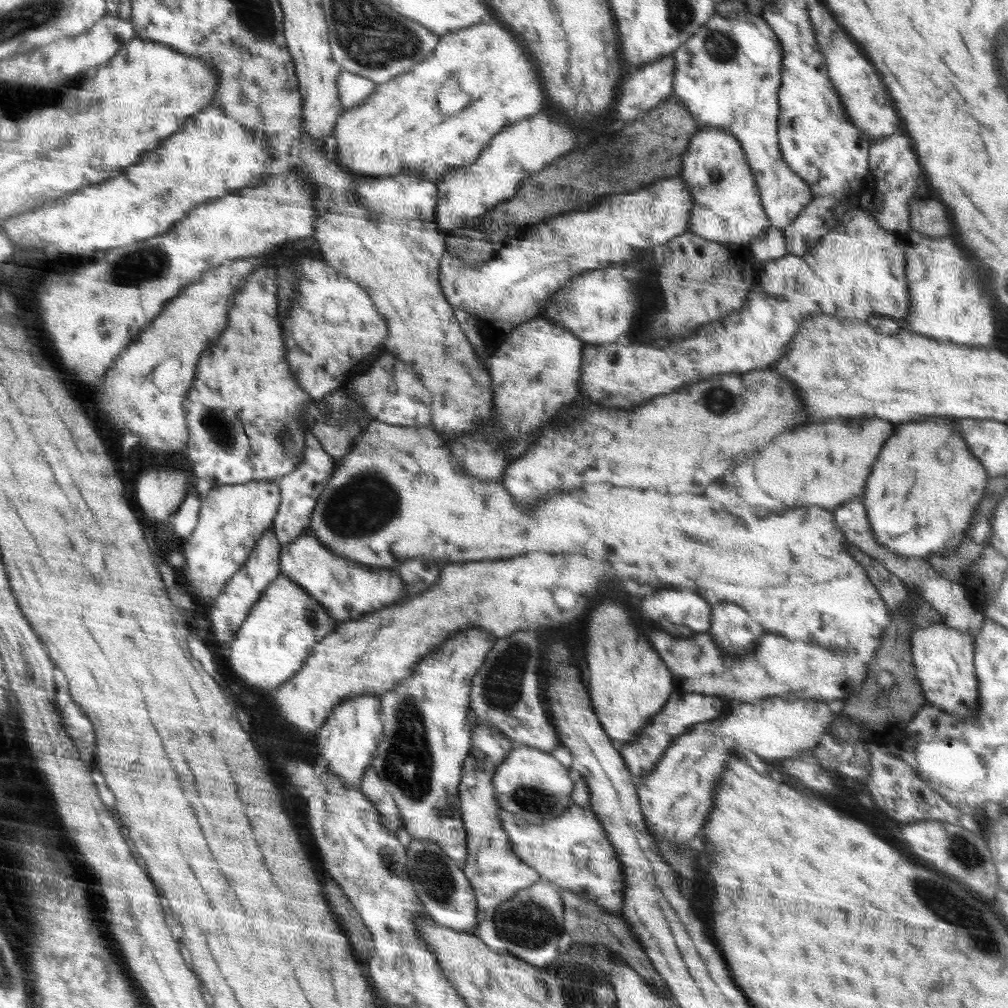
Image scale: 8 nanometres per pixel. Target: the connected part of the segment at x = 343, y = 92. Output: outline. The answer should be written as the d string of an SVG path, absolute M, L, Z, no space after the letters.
M342 71L337 78L337 89L342 109L356 109L376 90L377 82L358 74Z

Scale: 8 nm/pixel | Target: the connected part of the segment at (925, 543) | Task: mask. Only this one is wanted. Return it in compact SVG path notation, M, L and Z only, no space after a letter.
M934 417L899 423L895 427L894 436L888 438L878 453L861 501L873 537L894 555L904 558L926 558L932 554L948 556L956 550L965 530L970 526L971 518L976 516L989 476L957 432L958 421L955 418Z

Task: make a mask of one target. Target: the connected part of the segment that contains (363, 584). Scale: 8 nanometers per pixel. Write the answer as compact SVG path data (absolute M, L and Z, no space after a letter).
M309 527L294 542L282 546L279 557L281 574L293 580L315 598L329 618L338 623L358 620L384 606L388 607L403 598L407 590L398 571L368 568L366 565L334 554L317 541Z

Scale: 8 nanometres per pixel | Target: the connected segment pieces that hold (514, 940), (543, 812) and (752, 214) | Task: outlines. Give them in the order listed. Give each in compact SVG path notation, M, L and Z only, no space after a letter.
M540 880L529 888L518 890L512 898L499 904L490 924L494 924L496 936L510 954L527 964L552 968L560 953L558 939L564 931L563 916L559 887L553 882Z
M514 743L513 749L494 771L492 788L501 810L516 814L532 825L560 816L571 804L572 780L566 769L554 756L543 750Z
M701 129L693 135L680 176L694 200L689 212L689 230L694 234L714 242L748 245L771 225L740 142L727 130Z

